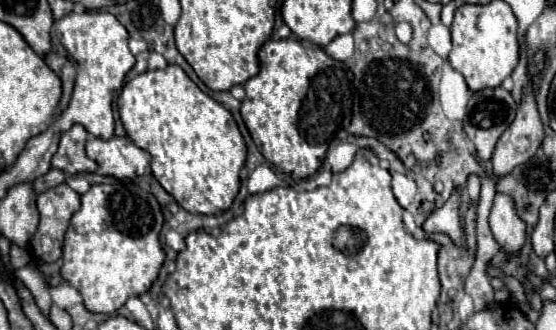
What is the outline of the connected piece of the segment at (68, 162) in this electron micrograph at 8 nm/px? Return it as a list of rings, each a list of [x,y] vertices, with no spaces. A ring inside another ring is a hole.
[[[73,125],[67,133],[63,133],[59,141],[59,149],[51,159],[51,167],[57,167],[65,173],[85,173],[85,171],[95,171],[97,165],[85,155],[85,141],[87,141],[87,131],[83,125]]]

